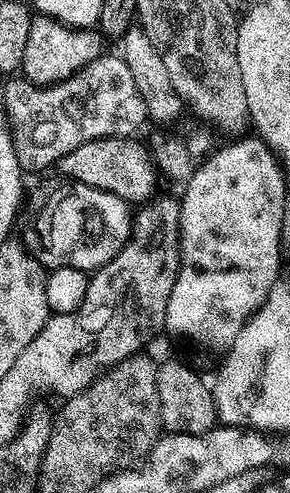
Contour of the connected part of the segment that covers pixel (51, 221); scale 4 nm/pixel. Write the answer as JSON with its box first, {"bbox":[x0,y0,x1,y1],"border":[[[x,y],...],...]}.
{"bbox":[34,181,132,271],"border":[[[77,181],[63,184],[48,199],[47,206],[40,211],[35,221],[39,246],[35,249],[34,260],[40,266],[48,265],[47,269],[51,271],[63,266],[84,271],[100,269],[127,242],[131,234],[132,210],[128,202],[112,193]]]}

